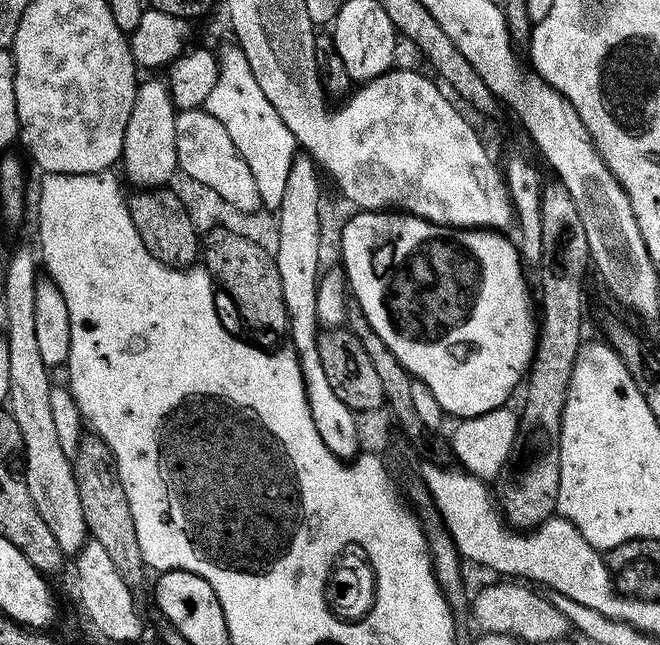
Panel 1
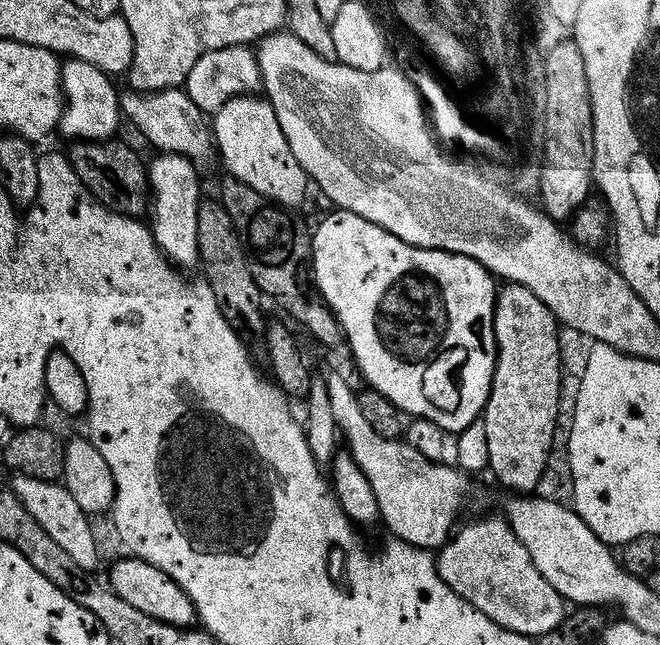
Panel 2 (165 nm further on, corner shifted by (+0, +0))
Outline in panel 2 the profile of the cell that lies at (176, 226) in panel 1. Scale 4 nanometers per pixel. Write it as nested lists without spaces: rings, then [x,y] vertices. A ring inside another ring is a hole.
[[[119,138],[82,140],[68,144],[66,155],[82,186],[96,201],[123,216],[143,217],[150,204],[148,170],[141,153],[130,150]]]

